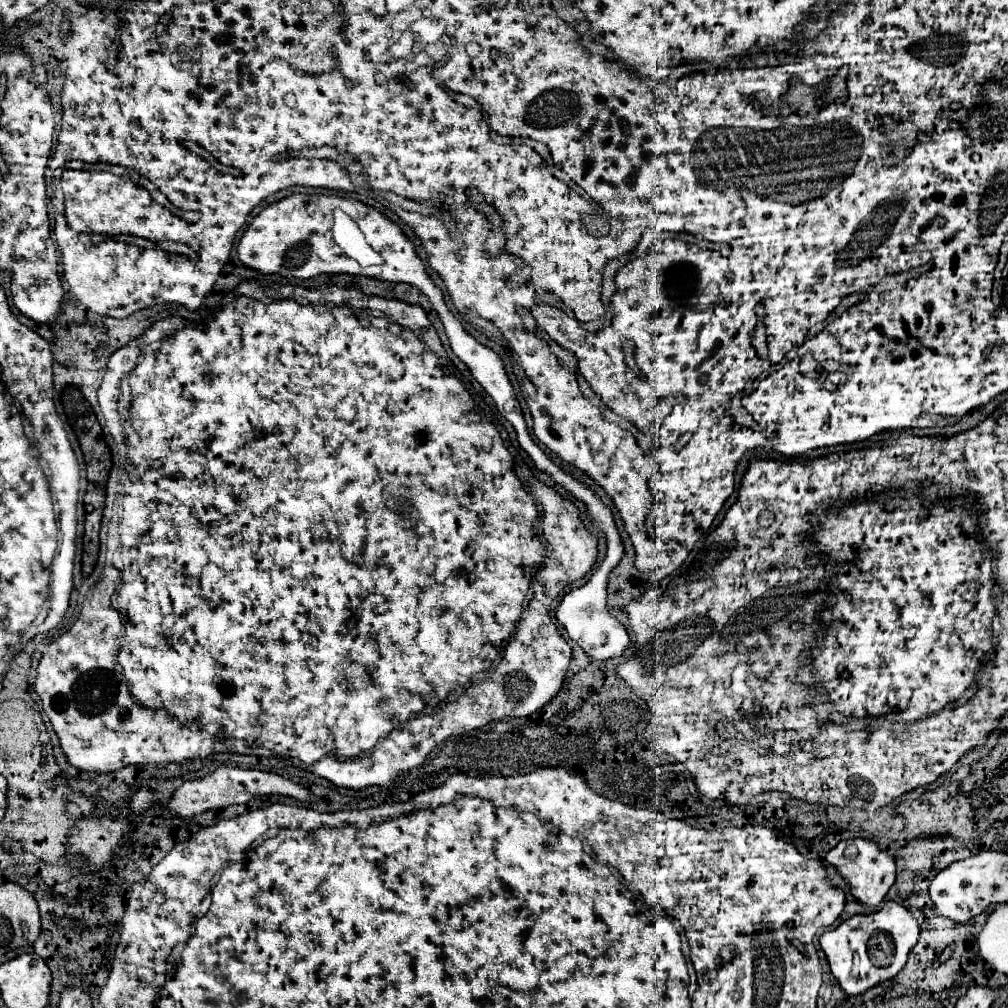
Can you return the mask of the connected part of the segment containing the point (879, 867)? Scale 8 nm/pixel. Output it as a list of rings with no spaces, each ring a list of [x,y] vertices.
[[[843,840],[833,850],[829,850],[825,860],[829,860],[829,864],[837,868],[839,876],[849,884],[855,900],[871,908],[877,908],[883,902],[885,894],[895,882],[895,860],[889,854],[881,852],[879,846],[871,840]]]

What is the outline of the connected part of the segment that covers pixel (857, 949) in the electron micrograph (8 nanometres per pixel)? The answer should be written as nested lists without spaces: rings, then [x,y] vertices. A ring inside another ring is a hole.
[[[883,902],[881,908],[873,914],[851,916],[841,922],[837,928],[827,930],[819,944],[827,956],[829,970],[849,996],[859,996],[883,980],[895,978],[899,970],[905,966],[911,948],[917,944],[919,926],[907,908],[897,902]]]

